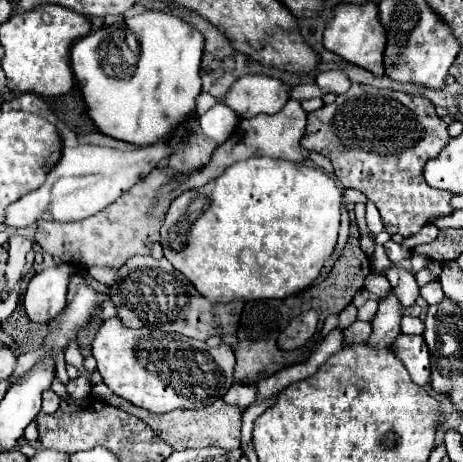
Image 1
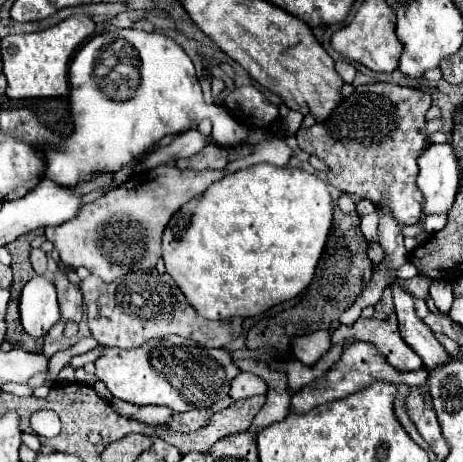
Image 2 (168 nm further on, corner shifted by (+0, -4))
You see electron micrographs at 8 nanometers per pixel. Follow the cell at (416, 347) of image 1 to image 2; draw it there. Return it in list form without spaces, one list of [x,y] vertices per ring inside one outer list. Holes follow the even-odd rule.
[[[393,314],[387,320],[359,318],[353,326],[349,326],[349,328],[339,326],[331,334],[333,344],[343,342],[345,338],[375,344],[379,348],[379,352],[383,354],[383,358],[399,372],[411,372],[411,370],[423,368],[421,356],[417,356],[417,352],[413,352],[401,338],[401,334],[397,330],[397,318]]]

